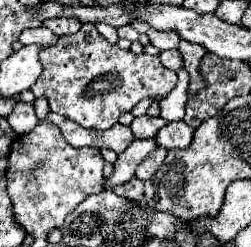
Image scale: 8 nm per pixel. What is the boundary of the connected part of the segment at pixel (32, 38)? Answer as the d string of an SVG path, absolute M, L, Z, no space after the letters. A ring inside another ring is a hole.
M44 26L30 28L30 30L24 30L24 32L20 34L20 42L22 42L22 44L40 44L40 46L50 46L50 44L54 44L56 40L58 40L58 36L56 36L52 30L44 28Z

